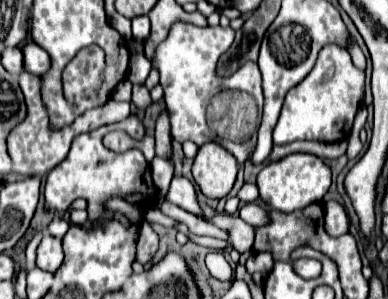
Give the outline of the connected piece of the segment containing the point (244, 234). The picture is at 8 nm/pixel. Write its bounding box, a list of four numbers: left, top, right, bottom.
[200,212,254,254]

